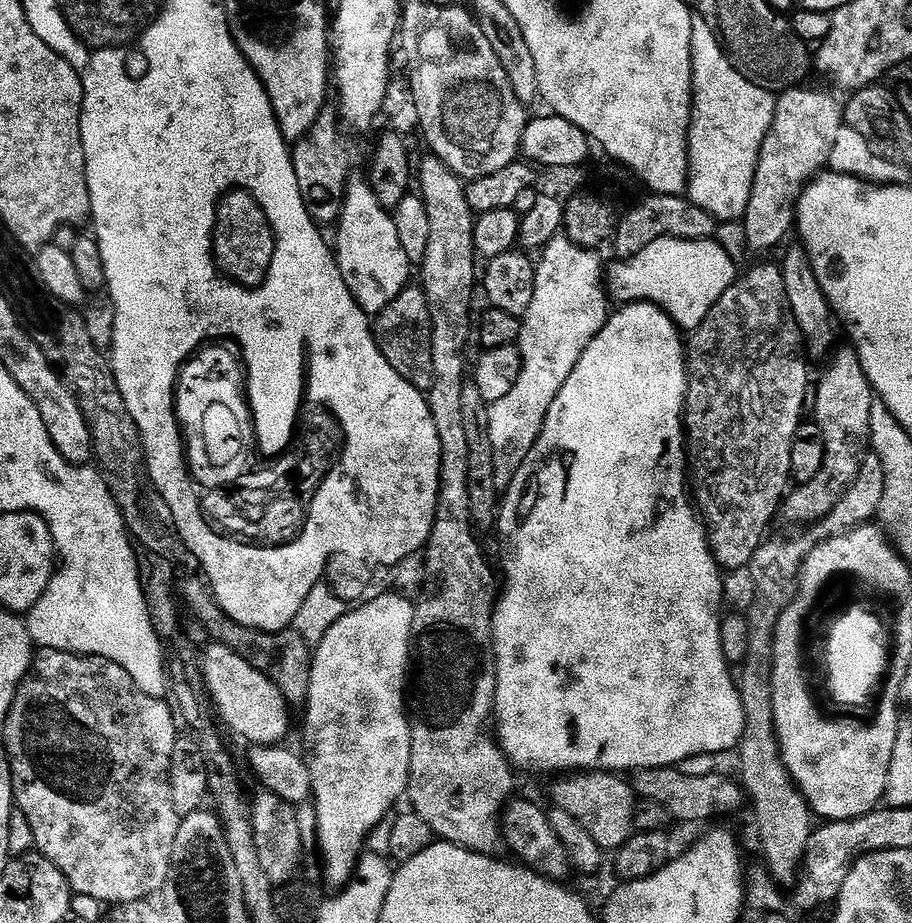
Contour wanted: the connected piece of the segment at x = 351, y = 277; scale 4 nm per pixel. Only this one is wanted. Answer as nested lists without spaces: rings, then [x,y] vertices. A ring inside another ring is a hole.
[[[349,179],[344,189],[344,205],[340,207],[340,219],[334,228],[334,251],[342,278],[357,306],[365,314],[379,314],[409,287],[408,275],[414,272],[414,266],[406,258],[406,250],[402,250],[393,213],[374,198],[367,179],[356,179]]]

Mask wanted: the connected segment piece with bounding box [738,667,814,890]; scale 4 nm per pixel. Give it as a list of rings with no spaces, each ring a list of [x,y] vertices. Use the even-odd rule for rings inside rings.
[[[741,667],[738,672],[738,687],[744,707],[744,733],[738,745],[738,780],[747,803],[752,803],[752,812],[756,815],[756,828],[760,831],[760,848],[764,851],[766,871],[781,889],[791,889],[800,879],[806,846],[814,831],[814,818],[786,766],[780,761],[780,747],[776,744],[772,717],[770,674],[748,674]]]

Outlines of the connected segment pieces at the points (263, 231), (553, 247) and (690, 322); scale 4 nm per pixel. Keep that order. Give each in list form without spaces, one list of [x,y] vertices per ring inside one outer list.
[[[233,190],[220,201],[212,231],[212,259],[216,261],[221,276],[243,288],[259,288],[268,277],[275,245],[270,222],[253,196]]]
[[[563,234],[557,235],[556,239],[550,241],[547,248],[539,253],[534,298],[530,302],[530,310],[522,317],[518,337],[518,347],[521,353],[526,354],[526,362],[522,366],[518,382],[514,382],[514,390],[510,390],[506,398],[491,405],[488,410],[494,481],[497,489],[507,489],[512,475],[516,473],[526,454],[530,454],[530,450],[536,445],[542,426],[546,422],[546,414],[554,398],[558,398],[558,390],[562,390],[566,378],[570,378],[574,366],[578,366],[578,358],[582,358],[586,346],[590,346],[592,339],[604,329],[604,324],[608,321],[610,307],[608,308],[608,300],[604,297],[604,280],[600,277],[600,260],[596,255],[593,249],[571,244]]]
[[[663,237],[650,242],[642,254],[620,260],[609,270],[608,292],[625,304],[656,304],[674,321],[677,328],[691,334],[714,310],[718,298],[726,294],[738,275],[732,256],[712,240]]]

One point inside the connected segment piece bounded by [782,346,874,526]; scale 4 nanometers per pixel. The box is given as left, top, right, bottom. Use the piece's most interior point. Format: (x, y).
(844, 397)

